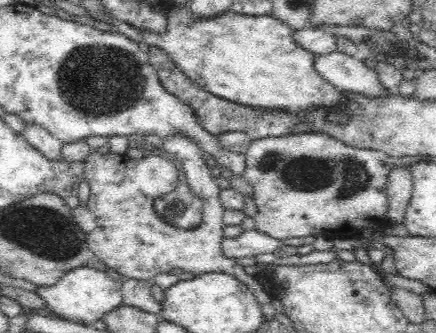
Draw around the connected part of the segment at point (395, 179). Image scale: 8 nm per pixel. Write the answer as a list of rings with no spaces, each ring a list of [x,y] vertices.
[[[406,165],[393,166],[387,178],[387,193],[389,198],[388,222],[401,223],[407,210],[413,191],[413,176],[411,167]]]

